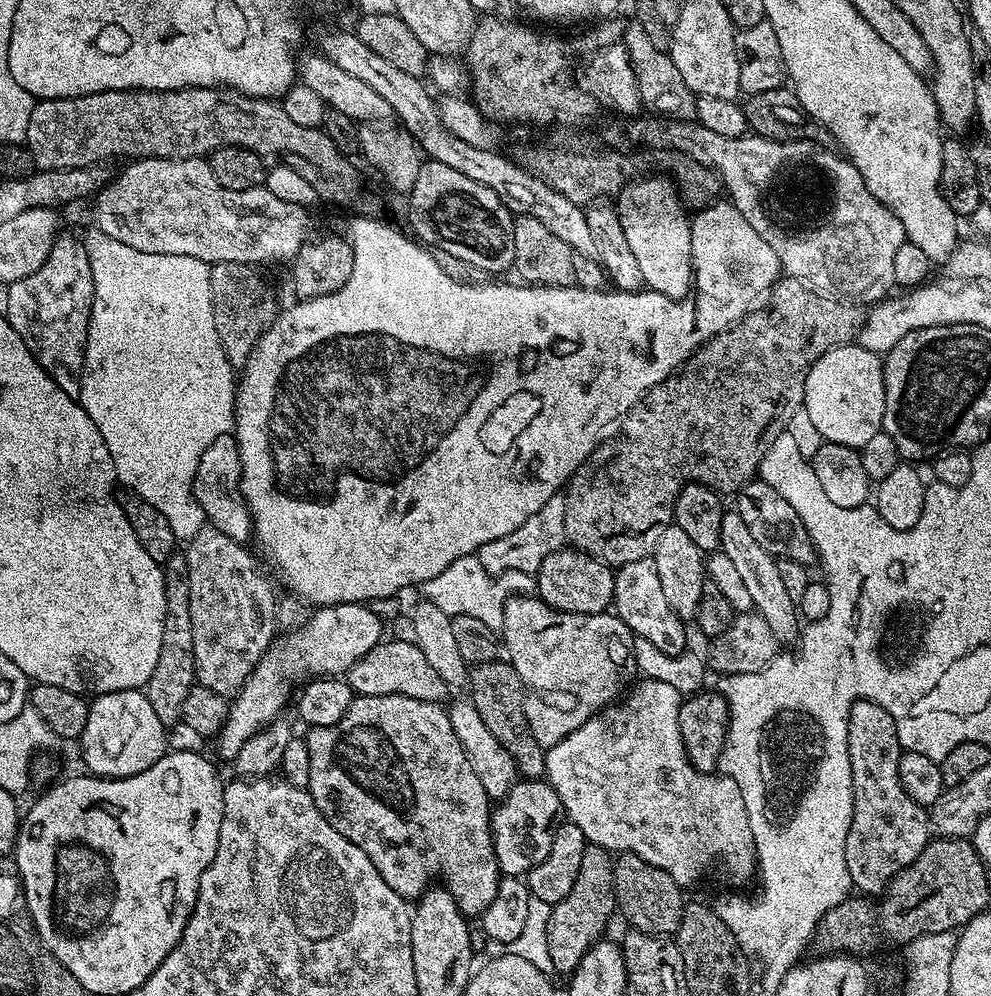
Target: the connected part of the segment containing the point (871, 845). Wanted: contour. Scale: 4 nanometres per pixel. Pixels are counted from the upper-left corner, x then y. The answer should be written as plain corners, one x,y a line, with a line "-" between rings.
869,700
856,701
848,715
848,749
854,814
846,834
846,870
850,870
857,893
876,898
888,887
889,880
922,854
933,830
929,813
902,790
898,778
902,751
899,730
887,710

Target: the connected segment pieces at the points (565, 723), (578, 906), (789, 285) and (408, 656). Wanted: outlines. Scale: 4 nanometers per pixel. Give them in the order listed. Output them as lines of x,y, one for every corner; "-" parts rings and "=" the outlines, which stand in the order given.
535,594
529,596
512,596
509,595
505,602
504,625
502,627
502,648
506,652
506,660
513,664
514,670
520,668
518,677
524,676
523,680
528,680
528,684
536,684
536,688
548,688
547,694
542,697
544,704
544,732
542,731
542,743
545,749
553,748
558,742
562,742
562,738
566,738
566,734
570,734
574,730
578,730
578,726
585,724
590,717
597,716
602,709
607,708
613,703
633,683
634,677
637,675
636,670
636,646
637,637
633,635
631,629
628,628
626,622
620,620
618,615
611,611
599,612
598,614
570,614
562,610
554,610
546,601
541,600
=
589,844
582,854
582,866
574,886
562,902
551,905
548,925
545,928
546,942
549,946
551,967
564,974
571,974
586,954
589,947
605,935
604,927
608,924
612,912
617,911
616,891
614,890
613,853
597,844
=
785,275
772,286
770,299
765,306
757,307
748,313
744,319
739,320
731,328
720,332
717,336
700,345
690,359
684,361
671,376
667,376
661,384
651,388
638,403
622,417
618,424
619,432
628,432
628,440
624,444
604,442
597,447
596,451
580,465
577,472
572,475
566,485
565,500
565,534
567,543
573,548
579,548
589,552
594,558
598,558
604,564
621,566
630,562
638,562
653,555
659,536
673,523
676,511
676,499
678,494
687,484
705,484
718,494
735,494
740,491
743,484
747,484
760,471
760,463
774,438
778,434
787,432
787,423
804,403
804,391
806,390
806,378
810,374
811,367
827,351
842,344
853,343
857,339
862,323
862,312
859,307
853,306
843,300
831,300
814,290
810,290
801,280
793,276
=
408,638
405,640
385,639
376,644
374,650
362,654
354,666
346,673
346,679
356,696
389,696
398,694
406,698
418,698
422,702
440,704
443,696
450,692
449,685
444,679
426,662
422,650

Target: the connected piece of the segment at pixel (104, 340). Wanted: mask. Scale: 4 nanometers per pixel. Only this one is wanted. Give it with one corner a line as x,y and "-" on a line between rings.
95,230
89,231
84,245
90,258
90,270
94,282
92,295
92,313
88,323
88,345
84,347
84,373
80,375
80,405
90,414
90,422
98,426
98,434
102,434
102,442
106,442
106,450
110,450
110,458
116,467
116,479
127,491
138,498
150,502
158,514
170,522
170,530
174,530
177,541
187,542
206,526
204,511
192,493
192,479
198,470
198,462
202,454
206,454
206,446
214,442
214,438
227,436
236,426
236,385
237,377
231,362
226,358
222,342
214,330
214,306
210,294
210,268
198,258
179,256
178,254
142,254
142,250
134,250
134,246
126,246
126,242
118,242
106,234

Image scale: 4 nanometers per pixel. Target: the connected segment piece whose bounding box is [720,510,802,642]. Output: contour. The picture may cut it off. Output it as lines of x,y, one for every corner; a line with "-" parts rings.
735,510
725,511
722,518
720,548
726,554
726,558
730,558
730,562
734,562
743,584
746,585
746,591
750,593
753,609
765,620
767,626
770,626
774,638
779,642
795,641
802,631
802,620
798,615
797,601
790,598
790,593
782,583
777,557
762,550
762,546
758,546
758,541
751,536
746,522
742,522
742,518

